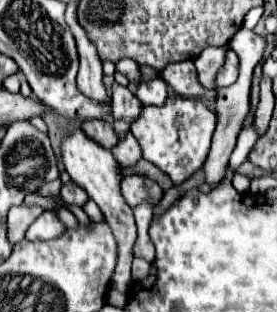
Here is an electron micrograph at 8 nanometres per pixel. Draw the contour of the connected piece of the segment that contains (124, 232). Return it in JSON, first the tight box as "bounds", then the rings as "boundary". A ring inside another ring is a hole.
{"bounds":[62,128,136,294],"boundary":[[[74,128],[74,132],[66,134],[62,138],[62,162],[66,172],[70,174],[70,178],[82,186],[88,192],[88,198],[94,200],[102,214],[106,216],[108,224],[114,230],[114,236],[118,240],[118,264],[116,264],[116,272],[112,278],[112,287],[127,294],[132,285],[131,267],[132,267],[132,248],[136,242],[136,224],[134,224],[134,216],[132,216],[132,208],[126,204],[126,200],[122,200],[120,194],[120,168],[118,162],[114,160],[114,156],[110,154],[110,150],[102,148],[100,144],[96,144],[90,136],[86,136],[82,132],[82,128]]]}

